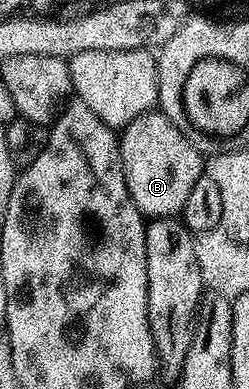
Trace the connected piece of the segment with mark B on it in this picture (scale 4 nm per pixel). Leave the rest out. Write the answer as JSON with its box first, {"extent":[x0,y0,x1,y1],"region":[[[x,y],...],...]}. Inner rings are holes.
{"extent":[118,109,206,219],"region":[[[159,109],[134,117],[134,121],[122,128],[118,138],[126,189],[140,214],[148,219],[179,216],[190,197],[194,181],[204,174],[206,159],[202,152]]]}

